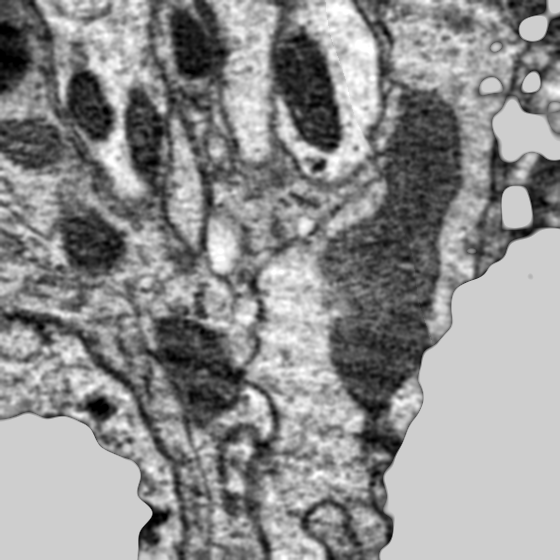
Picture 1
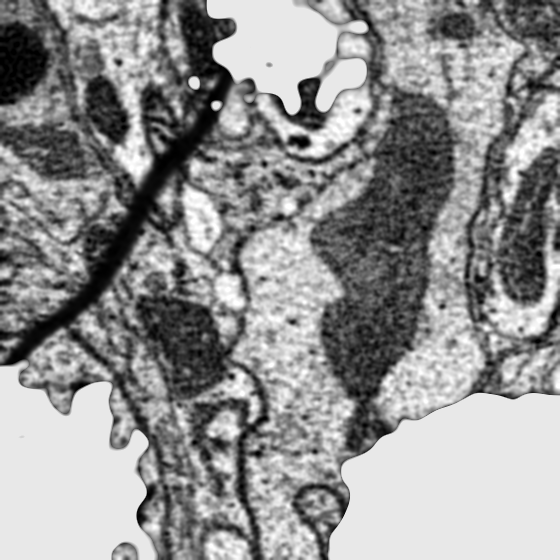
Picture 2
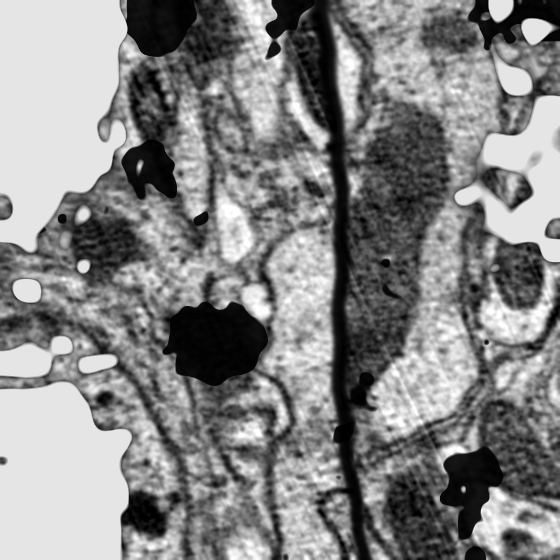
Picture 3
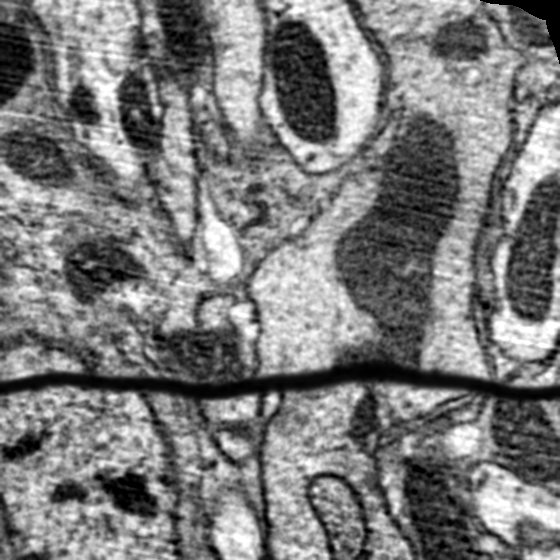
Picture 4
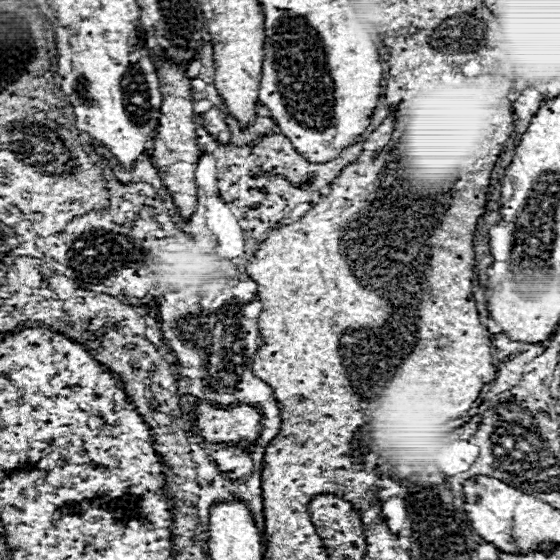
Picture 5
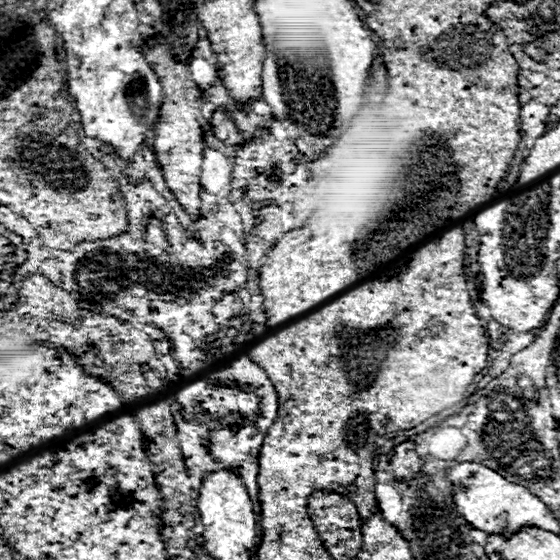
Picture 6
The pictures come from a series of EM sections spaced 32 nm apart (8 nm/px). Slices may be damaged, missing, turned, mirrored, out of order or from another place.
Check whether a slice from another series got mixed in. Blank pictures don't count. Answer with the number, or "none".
none

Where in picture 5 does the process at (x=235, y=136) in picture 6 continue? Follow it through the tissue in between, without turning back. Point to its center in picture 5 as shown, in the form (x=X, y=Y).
(x=213, y=121)

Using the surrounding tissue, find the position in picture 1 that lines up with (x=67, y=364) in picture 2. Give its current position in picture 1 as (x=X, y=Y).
(x=85, y=386)

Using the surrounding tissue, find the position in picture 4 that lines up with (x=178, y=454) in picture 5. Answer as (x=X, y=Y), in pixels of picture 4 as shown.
(x=179, y=435)

